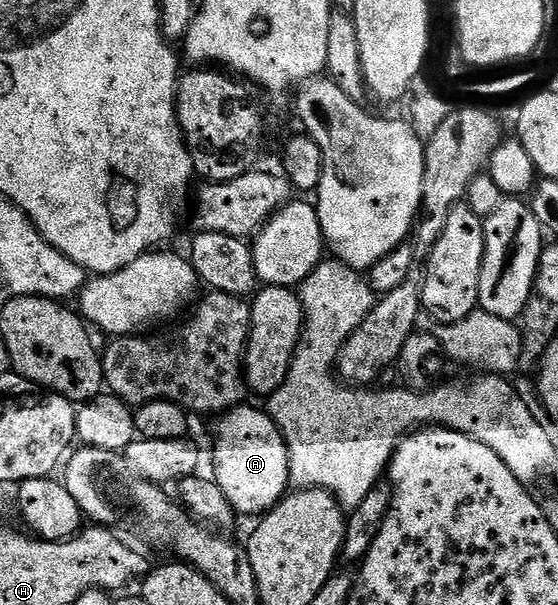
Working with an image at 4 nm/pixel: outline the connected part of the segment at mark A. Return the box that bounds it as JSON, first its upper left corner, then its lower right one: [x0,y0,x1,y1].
[213,406,289,517]

